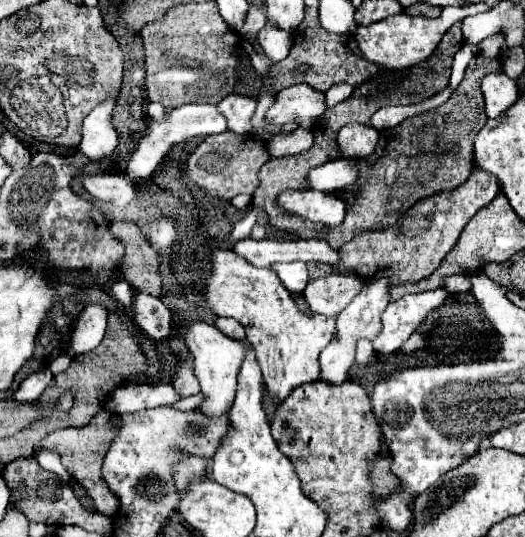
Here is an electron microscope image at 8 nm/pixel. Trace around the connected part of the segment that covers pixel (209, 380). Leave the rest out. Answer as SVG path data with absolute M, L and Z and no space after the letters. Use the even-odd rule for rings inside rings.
M196 321L196 323L188 325L184 339L186 339L190 353L194 355L194 361L192 361L194 375L200 381L202 393L206 395L206 401L198 411L204 413L206 417L220 417L220 415L228 413L232 407L234 393L236 393L236 377L238 377L240 365L244 361L244 355L248 351L246 343L224 335L214 325L208 325L204 321Z

